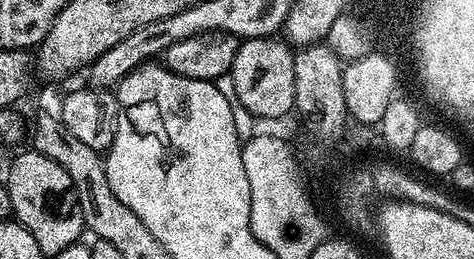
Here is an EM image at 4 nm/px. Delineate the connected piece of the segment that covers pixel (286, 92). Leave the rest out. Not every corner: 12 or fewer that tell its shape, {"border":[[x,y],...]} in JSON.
{"border":[[256,36],[237,47],[235,103],[276,120],[296,106],[294,52]]}

